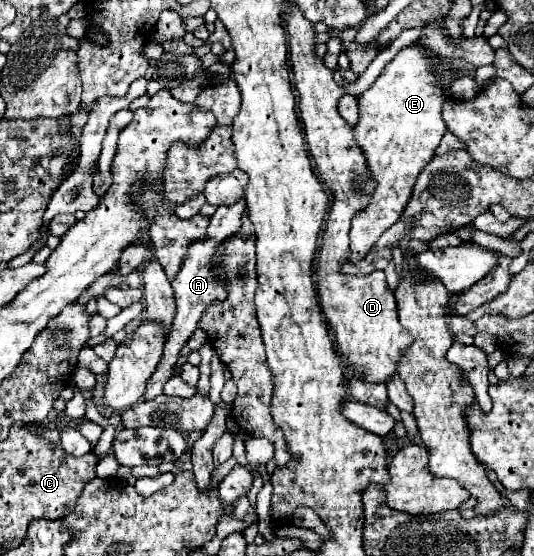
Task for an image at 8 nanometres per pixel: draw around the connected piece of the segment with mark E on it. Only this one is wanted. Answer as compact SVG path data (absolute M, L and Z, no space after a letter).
M444 21L428 23L424 25L420 39L404 47L382 69L374 85L360 95L360 121L354 125L354 137L364 149L368 169L378 185L368 209L360 211L352 219L350 263L364 259L380 235L398 221L402 209L410 201L418 173L424 169L424 165L430 163L446 133L446 123L442 119L442 103L446 95L436 77L438 67L434 61L430 61L432 57L468 59L474 67L482 67L494 61L494 49L488 45L486 37L466 39L460 35L458 39L452 39Z

